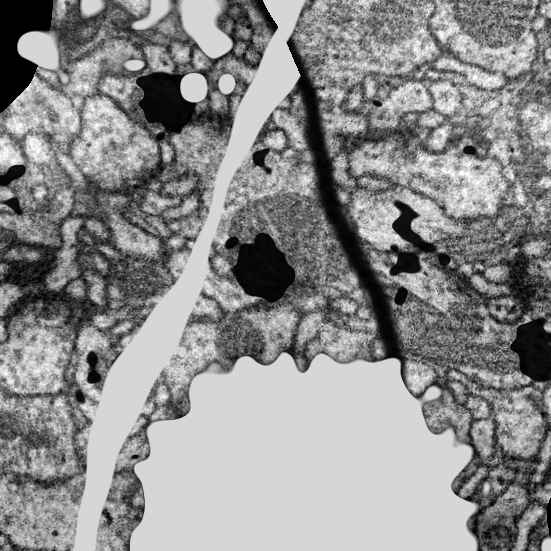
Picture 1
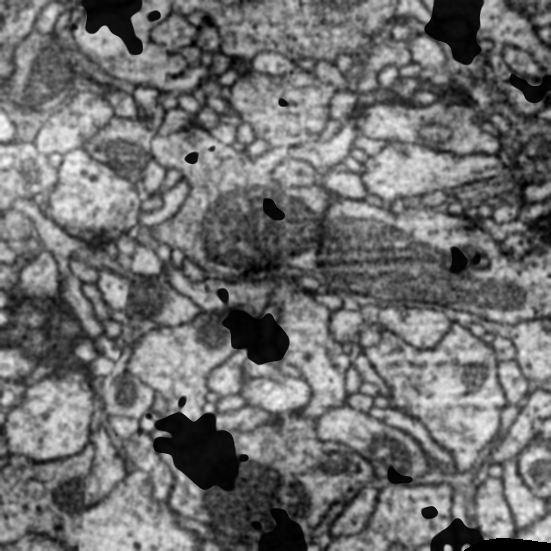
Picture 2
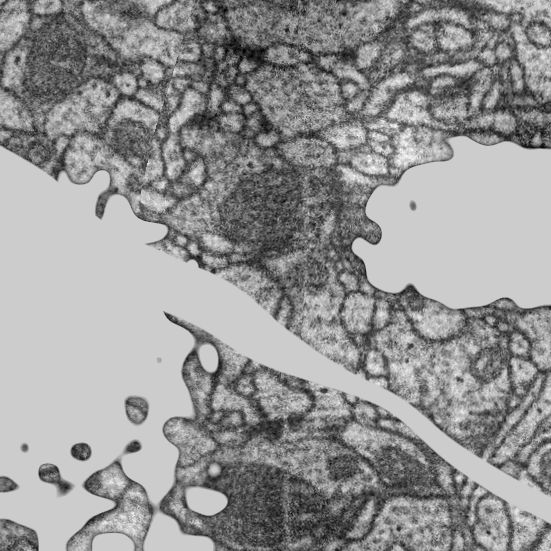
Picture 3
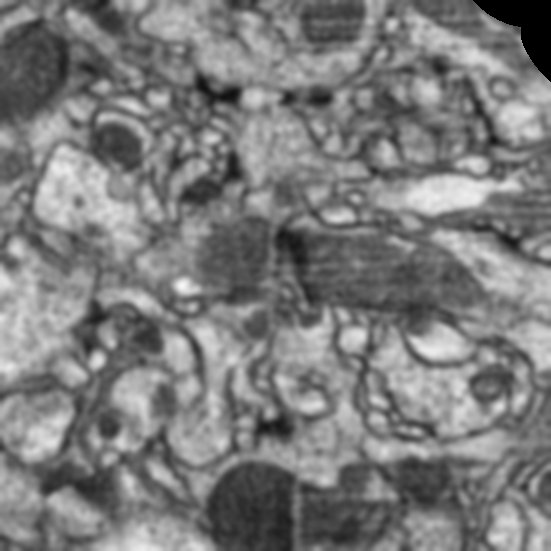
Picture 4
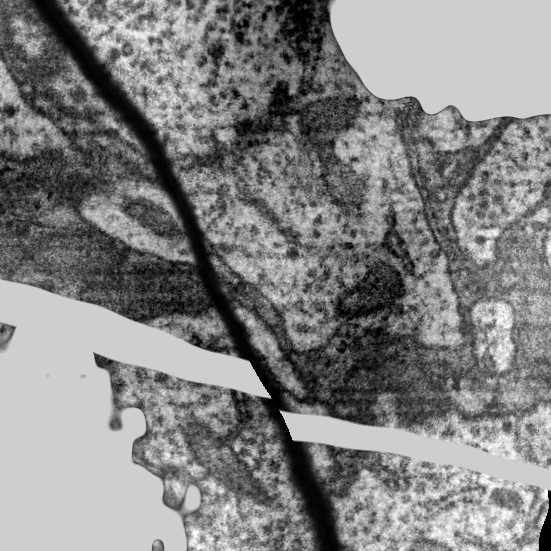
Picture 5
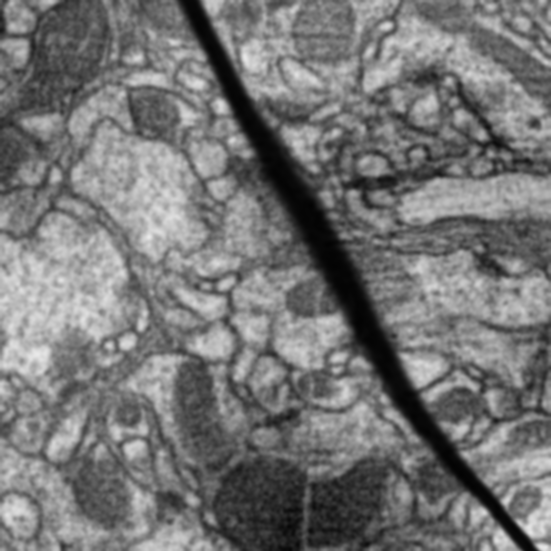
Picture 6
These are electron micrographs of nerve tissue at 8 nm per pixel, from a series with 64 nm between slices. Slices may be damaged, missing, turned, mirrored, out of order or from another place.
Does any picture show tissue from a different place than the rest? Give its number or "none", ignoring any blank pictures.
5

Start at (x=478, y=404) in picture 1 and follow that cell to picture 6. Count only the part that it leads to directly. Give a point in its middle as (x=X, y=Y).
(x=502, y=406)

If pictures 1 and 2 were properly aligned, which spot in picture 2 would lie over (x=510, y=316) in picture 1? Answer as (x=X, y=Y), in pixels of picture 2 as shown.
(x=518, y=253)

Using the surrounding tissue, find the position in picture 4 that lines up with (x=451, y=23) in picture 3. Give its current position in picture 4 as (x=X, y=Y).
(x=419, y=72)

